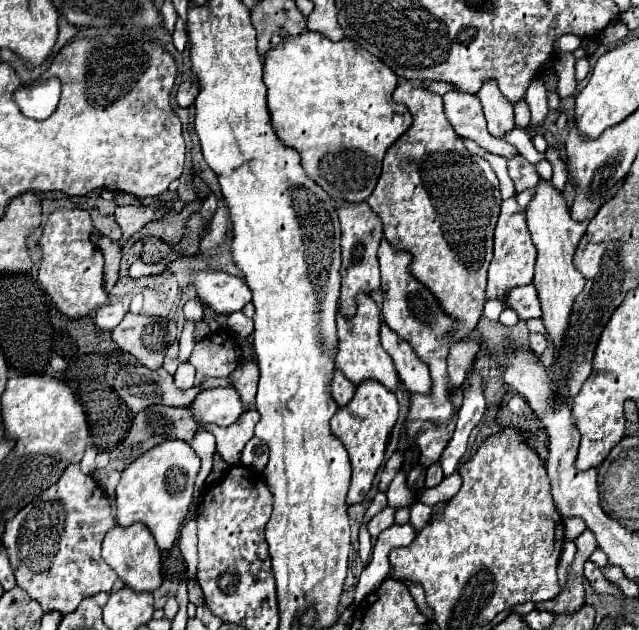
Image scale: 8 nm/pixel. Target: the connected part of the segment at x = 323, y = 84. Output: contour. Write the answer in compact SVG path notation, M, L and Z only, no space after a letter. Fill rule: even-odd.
M311 31L281 41L265 57L263 69L279 139L301 153L307 175L333 199L363 203L377 185L389 145L413 123L409 109L391 97L397 75L355 41L333 43Z

